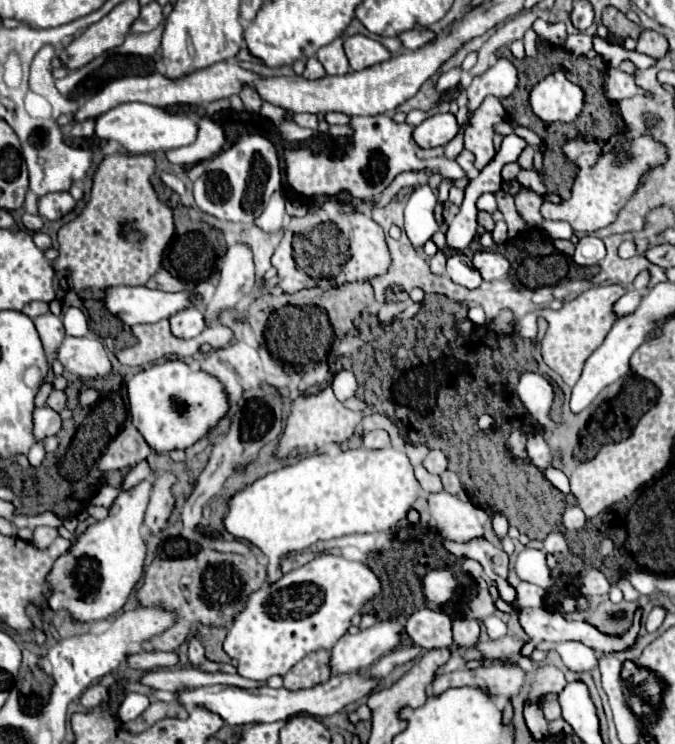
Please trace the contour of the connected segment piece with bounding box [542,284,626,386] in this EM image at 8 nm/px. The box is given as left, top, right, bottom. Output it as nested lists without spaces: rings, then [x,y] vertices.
[[[618,284],[596,286],[580,294],[578,298],[564,302],[560,310],[548,310],[548,308],[542,310],[542,316],[548,322],[548,330],[542,340],[544,362],[552,370],[556,370],[568,386],[572,386],[578,380],[578,376],[582,374],[582,364],[588,360],[590,352],[594,352],[594,348],[602,344],[602,340],[606,338],[606,332],[610,332],[612,324],[616,322],[614,300],[618,300],[618,296],[624,296],[624,294],[626,294],[626,288]]]

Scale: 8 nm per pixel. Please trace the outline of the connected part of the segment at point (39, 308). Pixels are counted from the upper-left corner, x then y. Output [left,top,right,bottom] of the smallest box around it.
[22,302,48,318]

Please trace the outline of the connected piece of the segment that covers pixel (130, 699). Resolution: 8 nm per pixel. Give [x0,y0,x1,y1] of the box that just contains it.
[118,692,150,722]

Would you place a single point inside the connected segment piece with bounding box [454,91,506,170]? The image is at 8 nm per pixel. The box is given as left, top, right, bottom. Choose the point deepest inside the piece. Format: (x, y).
(478, 137)

